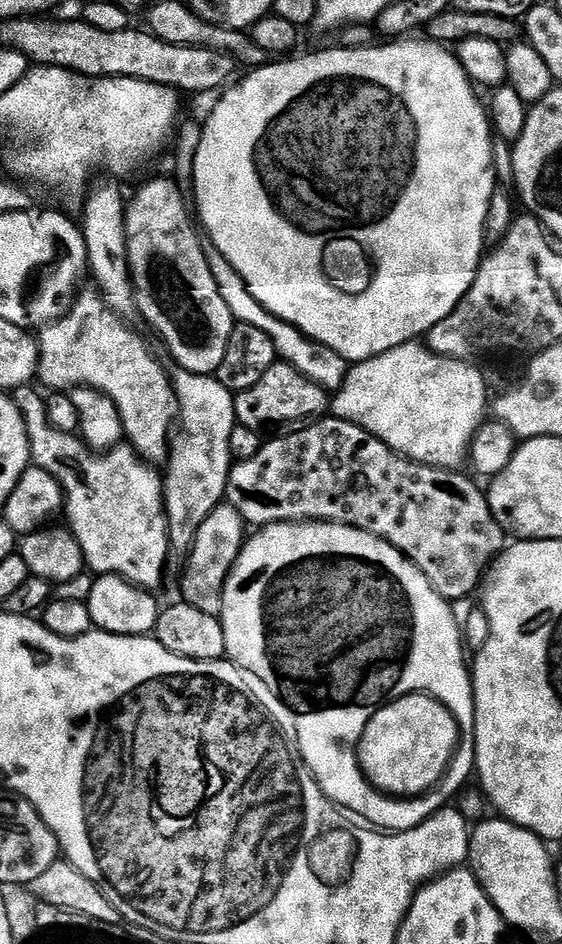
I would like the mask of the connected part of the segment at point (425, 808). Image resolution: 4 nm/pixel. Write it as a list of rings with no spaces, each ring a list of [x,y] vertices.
[[[411,688],[386,702],[382,710],[378,708],[364,720],[359,735],[350,741],[348,761],[358,782],[382,806],[399,806],[400,814],[406,818],[421,816],[428,820],[436,812],[449,807],[455,801],[452,799],[463,790],[464,783],[473,779],[474,760],[471,755],[462,757],[460,764],[448,764],[460,744],[460,732],[462,726],[446,702],[420,688]]]

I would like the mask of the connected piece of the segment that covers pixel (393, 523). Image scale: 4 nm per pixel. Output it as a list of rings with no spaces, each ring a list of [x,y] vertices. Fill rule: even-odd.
[[[320,418],[289,432],[292,432],[289,436],[280,436],[269,444],[268,441],[261,443],[254,458],[235,465],[234,506],[245,525],[281,524],[287,520],[349,524],[351,528],[360,528],[394,545],[426,574],[437,594],[449,602],[457,602],[481,587],[489,564],[505,547],[506,533],[490,510],[485,489],[479,488],[475,479],[467,480],[456,470],[431,468],[429,464],[407,460],[390,450],[386,442],[362,430],[362,426],[354,426],[354,422]]]

